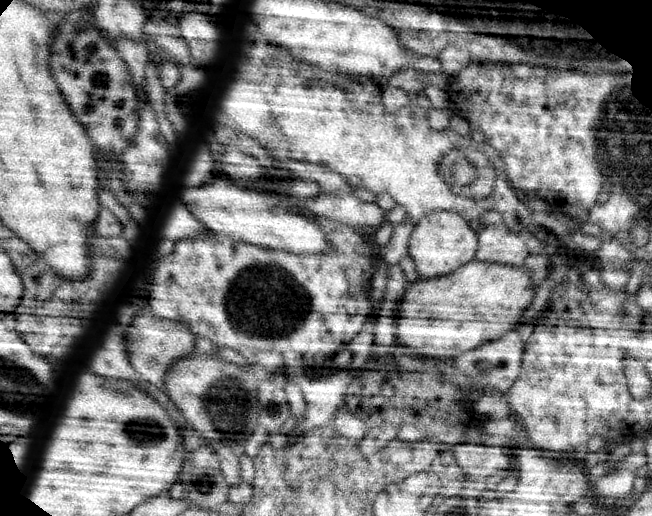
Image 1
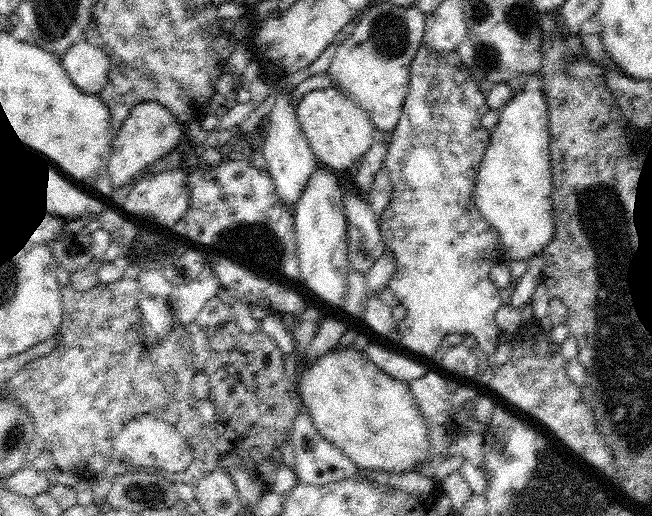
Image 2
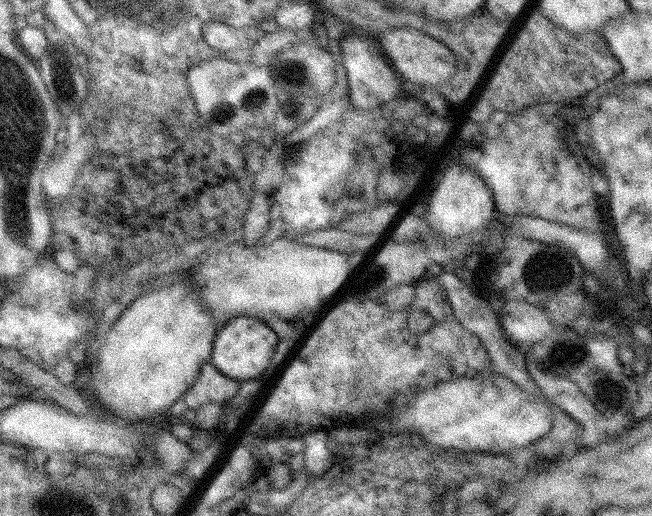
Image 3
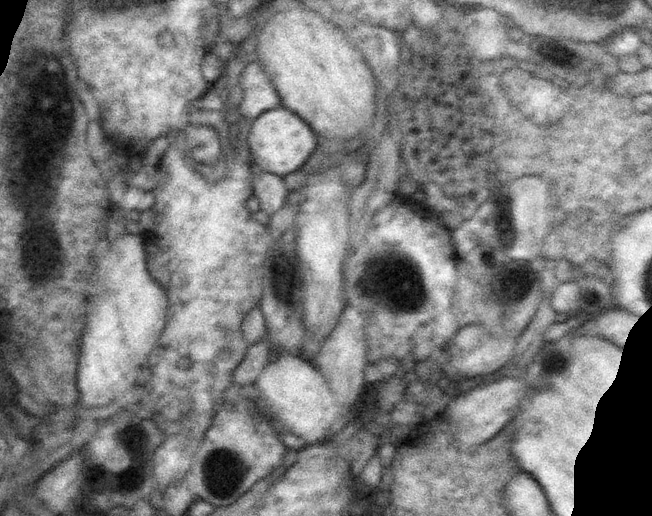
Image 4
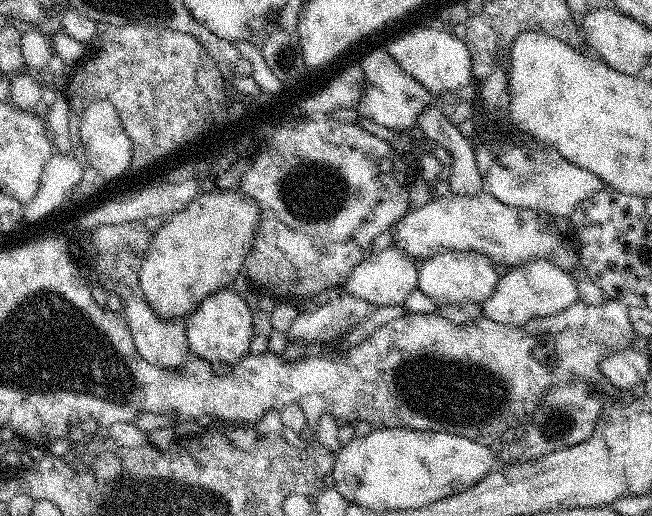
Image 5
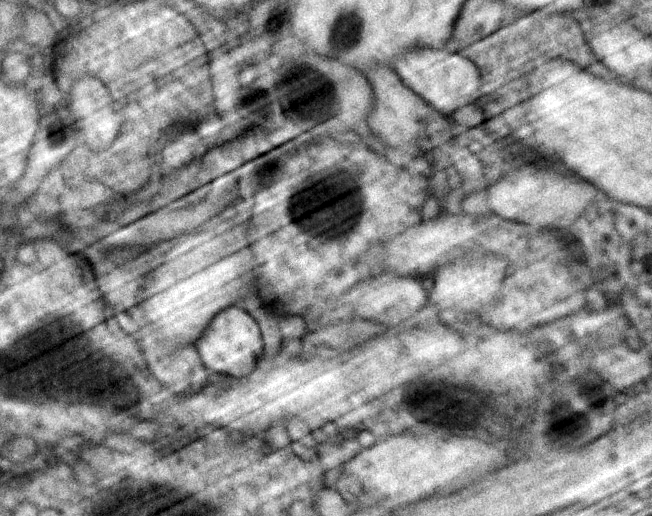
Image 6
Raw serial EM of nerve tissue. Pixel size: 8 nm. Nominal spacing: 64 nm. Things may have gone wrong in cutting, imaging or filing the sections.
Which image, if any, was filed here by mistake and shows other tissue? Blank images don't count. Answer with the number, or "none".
none

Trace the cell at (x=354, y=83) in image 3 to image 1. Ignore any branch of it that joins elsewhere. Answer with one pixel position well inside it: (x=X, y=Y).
(x=156, y=339)

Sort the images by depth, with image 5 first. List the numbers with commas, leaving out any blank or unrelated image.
5, 6, 1, 2, 4, 3

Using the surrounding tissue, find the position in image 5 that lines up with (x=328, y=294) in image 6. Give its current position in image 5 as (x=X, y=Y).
(x=317, y=274)

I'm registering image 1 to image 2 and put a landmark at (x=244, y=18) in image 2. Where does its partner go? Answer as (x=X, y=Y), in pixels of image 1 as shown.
(x=100, y=220)

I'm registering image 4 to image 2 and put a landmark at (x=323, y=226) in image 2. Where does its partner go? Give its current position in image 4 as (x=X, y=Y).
(x=313, y=301)

